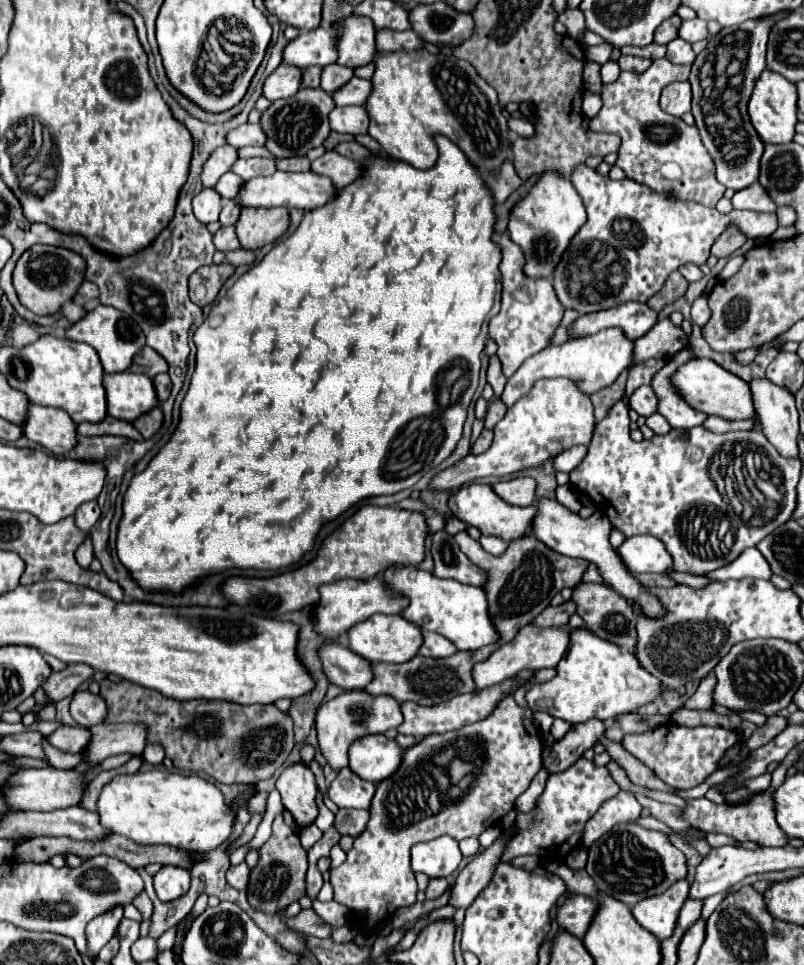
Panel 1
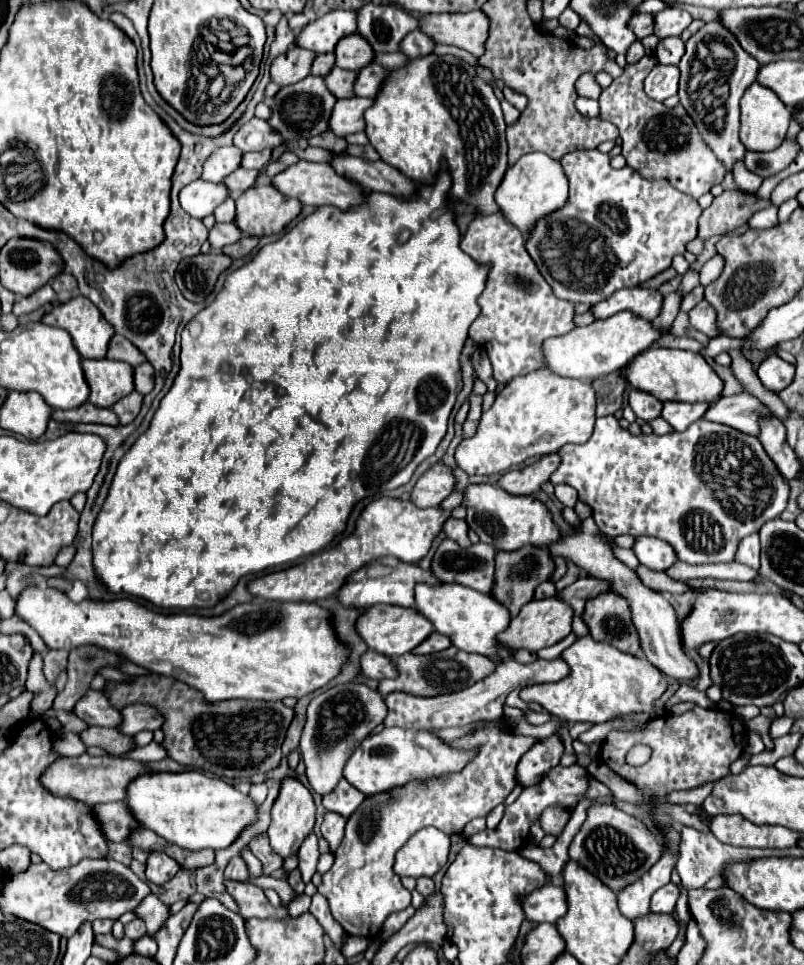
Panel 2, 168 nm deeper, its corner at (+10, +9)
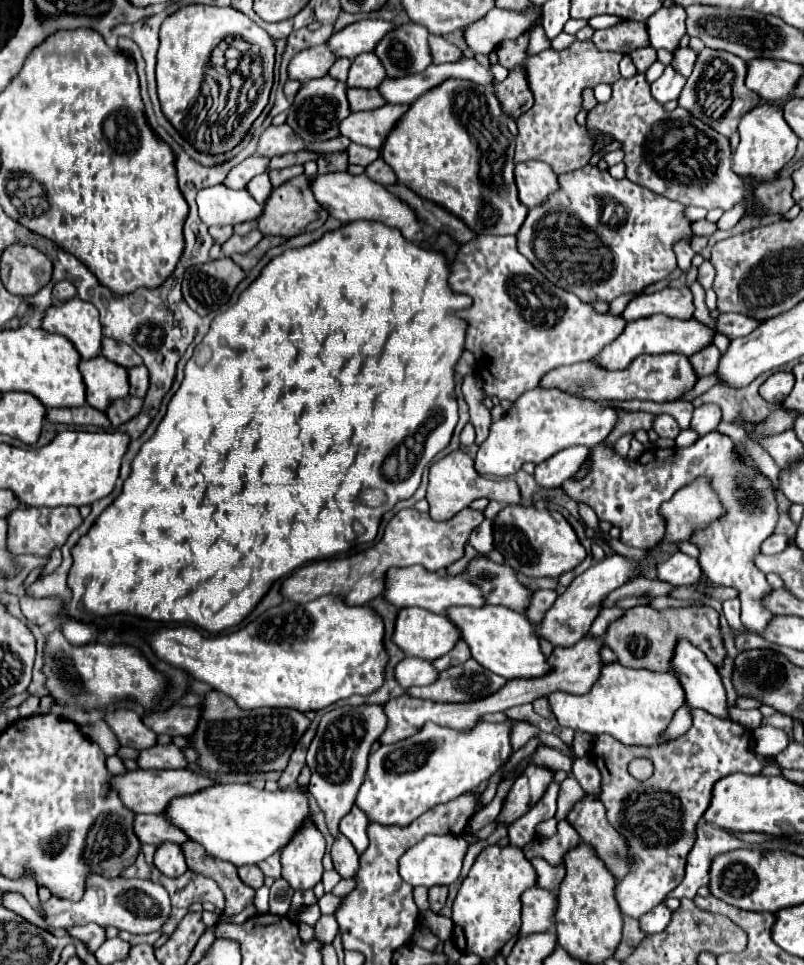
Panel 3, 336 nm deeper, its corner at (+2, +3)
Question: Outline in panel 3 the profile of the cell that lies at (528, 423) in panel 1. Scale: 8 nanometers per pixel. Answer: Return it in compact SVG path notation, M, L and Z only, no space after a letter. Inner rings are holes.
M530 389L512 403L500 421L490 427L488 439L480 445L476 455L476 471L480 475L510 477L522 463L542 463L558 451L574 445L596 447L602 443L618 421L618 411L602 407L590 399L578 399L576 395L562 393L558 389Z

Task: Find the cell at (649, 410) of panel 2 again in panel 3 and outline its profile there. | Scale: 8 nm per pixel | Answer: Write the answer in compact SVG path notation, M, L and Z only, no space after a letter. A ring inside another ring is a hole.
M658 415L656 421L654 421L654 431L656 431L660 437L676 439L678 433L680 433L680 427L678 427L678 423L676 423L674 417L670 417L670 415Z

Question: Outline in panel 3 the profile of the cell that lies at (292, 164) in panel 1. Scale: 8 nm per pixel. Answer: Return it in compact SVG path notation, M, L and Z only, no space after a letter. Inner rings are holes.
M294 165L294 167L286 167L286 169L280 169L280 171L270 171L270 181L274 187L280 187L282 183L286 183L288 179L296 177L296 175L302 175L304 173L304 167L302 165Z

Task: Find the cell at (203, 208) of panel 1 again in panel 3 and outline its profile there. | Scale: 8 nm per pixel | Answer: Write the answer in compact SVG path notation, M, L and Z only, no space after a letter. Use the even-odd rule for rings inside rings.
M226 185L200 189L196 203L200 219L206 225L238 225L258 219L264 211L264 207L256 203L246 189L234 191Z

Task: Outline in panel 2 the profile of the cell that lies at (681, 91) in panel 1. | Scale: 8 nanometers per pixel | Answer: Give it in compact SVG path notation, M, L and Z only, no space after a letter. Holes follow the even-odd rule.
M658 65L644 81L644 91L654 101L664 101L678 93L680 71L676 65Z

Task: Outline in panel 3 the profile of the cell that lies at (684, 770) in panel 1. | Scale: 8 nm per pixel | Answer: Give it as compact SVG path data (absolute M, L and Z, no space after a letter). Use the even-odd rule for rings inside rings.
M692 709L692 729L684 733L682 737L668 741L662 747L626 747L618 743L610 735L598 735L594 739L594 747L590 751L590 759L598 767L602 781L600 781L600 793L598 799L606 807L606 819L610 825L614 825L620 835L626 839L628 845L628 857L630 857L630 871L626 873L624 879L620 879L614 887L614 897L620 905L620 911L628 917L638 919L640 915L648 913L654 909L658 903L666 899L666 895L682 881L684 877L684 865L686 857L690 853L690 847L694 847L696 839L696 823L704 815L704 811L710 805L710 795L712 787L718 779L730 775L730 773L760 773L762 771L762 761L754 755L750 749L750 731L744 729L742 725L726 719L718 719L702 709ZM636 757L646 757L654 765L654 773L646 781L636 781L628 773L628 763Z

